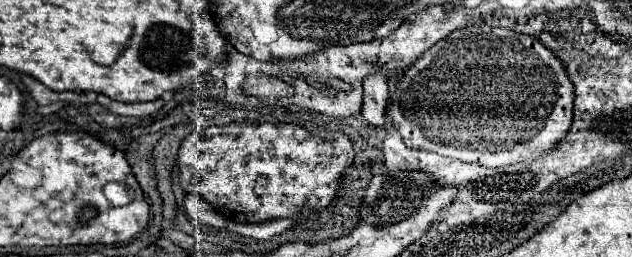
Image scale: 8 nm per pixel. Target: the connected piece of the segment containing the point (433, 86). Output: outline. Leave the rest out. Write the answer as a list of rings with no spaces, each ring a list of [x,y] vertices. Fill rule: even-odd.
[[[483,25],[483,27],[457,29],[449,37],[441,39],[431,49],[427,49],[397,81],[385,115],[399,129],[401,139],[411,149],[425,149],[425,151],[433,151],[433,153],[439,153],[443,157],[459,159],[465,163],[479,163],[483,167],[505,167],[505,165],[513,165],[513,163],[531,163],[531,161],[541,159],[541,155],[559,149],[559,145],[563,143],[563,139],[567,137],[567,133],[571,131],[571,125],[573,125],[573,99],[575,99],[575,87],[567,75],[563,61],[555,55],[555,51],[551,51],[547,45],[543,45],[533,35],[523,35],[523,33],[517,33],[511,29],[499,29],[499,27]]]

